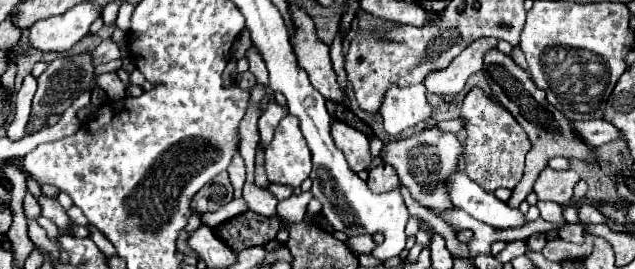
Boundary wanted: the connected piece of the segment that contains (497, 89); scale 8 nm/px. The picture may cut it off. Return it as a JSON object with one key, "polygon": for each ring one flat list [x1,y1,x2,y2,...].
{"polygon":[[499,50,489,52,489,58,485,58,485,68,483,68,487,82,493,90,493,96,499,100,499,104,503,104,513,116,515,120,523,126,523,130,527,132,533,148,527,156,527,166,525,166,525,176,521,178,521,182,515,186,511,198,507,200,509,208,519,208,519,204,525,200,525,196,531,192,533,182,537,180,539,172,547,166,547,160,553,156,565,156,565,158,579,158,579,160,587,160,593,162,593,150,589,146,585,146,583,140,579,140,573,132,573,128,565,128,567,126,567,118,557,112,557,108,553,108,547,100,545,100,545,92,541,92,533,80,529,78,529,74,519,68,509,56,501,54]]}

